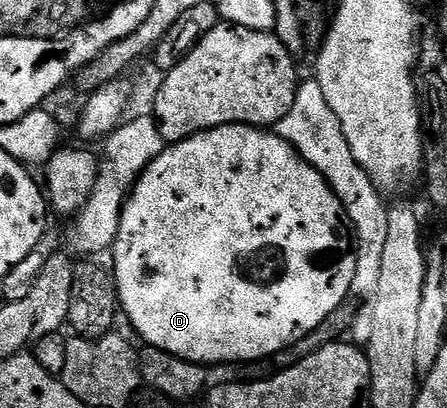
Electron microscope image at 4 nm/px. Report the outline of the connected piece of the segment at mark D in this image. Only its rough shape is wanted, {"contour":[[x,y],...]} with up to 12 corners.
{"contour":[[279,133],[169,144],[120,211],[145,346],[260,361],[349,300],[352,222]]}

